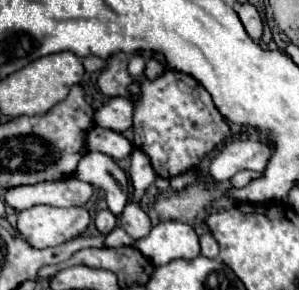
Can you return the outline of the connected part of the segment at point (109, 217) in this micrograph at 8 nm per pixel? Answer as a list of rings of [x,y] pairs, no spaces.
[[[109,209],[97,213],[97,217],[95,217],[95,227],[97,227],[103,235],[107,235],[115,225],[117,225],[117,217],[115,217]]]

